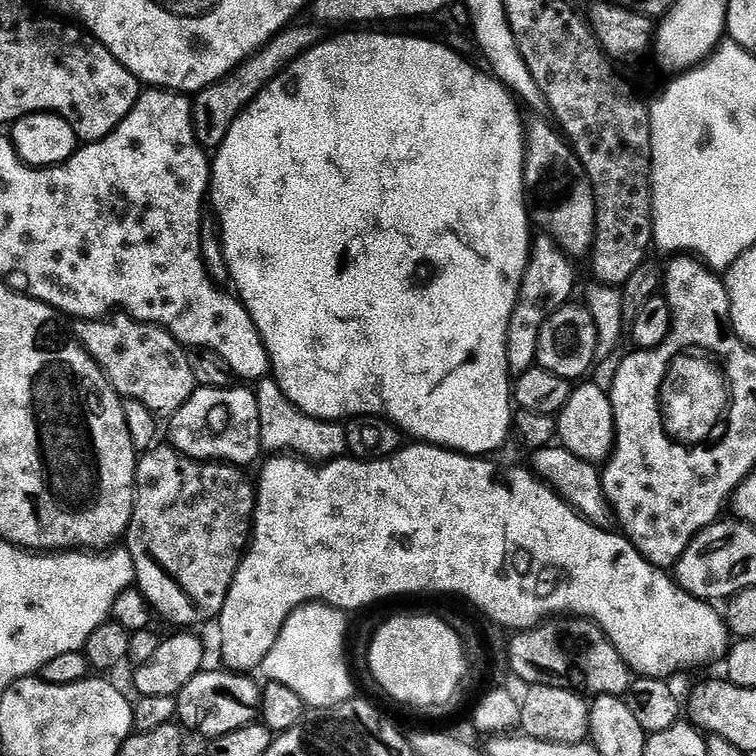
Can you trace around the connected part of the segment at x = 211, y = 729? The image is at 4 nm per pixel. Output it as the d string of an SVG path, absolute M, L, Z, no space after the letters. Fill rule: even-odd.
M202 670L182 690L176 698L176 715L179 723L189 733L197 732L200 736L215 738L230 734L230 730L242 730L242 726L255 724L260 711L261 685L255 684L248 674L239 672L208 672Z

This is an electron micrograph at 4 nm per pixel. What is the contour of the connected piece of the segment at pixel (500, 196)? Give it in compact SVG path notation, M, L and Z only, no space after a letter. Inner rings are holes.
M348 30L348 31L345 31L345 32L348 32L348 33L346 33L346 34L345 34L345 36L336 36L336 37L334 37L334 38L333 38L333 40L328 40L328 39L325 39L325 40L324 40L324 41L323 41L323 42L321 42L321 43L319 43L319 44L317 44L317 45L316 45L316 47L315 47L315 48L311 48L311 50L309 50L309 52L306 52L306 53L304 53L304 55L302 55L302 56L300 56L300 57L299 57L299 58L297 58L297 60L296 60L296 61L295 61L295 62L294 62L294 63L292 63L292 65L291 65L291 66L289 66L289 67L288 67L288 69L287 69L287 70L286 70L286 71L284 71L284 72L282 72L282 73L280 73L280 75L278 75L278 76L275 76L275 78L274 78L274 79L272 79L272 80L271 80L271 82L269 82L269 83L268 83L268 85L266 85L266 86L265 86L265 88L264 88L264 89L262 89L262 91L260 91L260 92L259 92L259 94L257 94L257 95L256 95L256 99L255 99L255 100L253 100L253 101L252 101L252 103L251 103L251 104L249 104L249 105L248 105L248 107L247 107L247 108L245 108L245 109L244 109L244 111L243 111L243 112L241 112L241 113L240 113L240 115L239 115L239 116L237 116L237 118L236 118L236 120L235 120L235 122L233 122L233 123L232 123L232 125L231 125L231 126L230 126L230 130L229 130L229 131L228 131L228 133L227 133L227 134L226 134L226 138L225 138L225 139L224 139L224 141L222 141L222 142L221 142L221 143L220 143L220 147L219 147L219 148L217 148L217 149L215 149L215 152L214 152L214 159L213 159L213 160L212 160L212 161L211 161L211 165L212 165L212 182L211 182L211 185L210 185L210 200L211 200L211 203L213 203L213 202L214 202L214 203L216 203L216 209L214 209L214 215L215 215L215 217L216 217L216 219L217 219L217 220L219 220L219 222L220 222L220 242L221 242L221 244L223 244L223 245L224 245L224 257L225 257L225 258L226 258L226 262L227 262L227 263L228 263L228 275L229 275L229 277L230 277L230 284L231 284L231 287L233 287L233 286L234 286L234 287L236 287L236 289L234 289L234 292L235 292L235 295L236 295L236 296L237 296L237 297L238 297L238 299L239 299L239 301L240 301L240 303L241 303L241 304L243 304L243 306L244 306L244 309L245 309L245 310L247 310L247 312L248 312L248 313L249 313L249 314L250 314L250 318L251 318L251 319L252 319L252 321L253 321L253 322L254 322L254 326L255 326L255 327L256 327L256 329L257 329L257 330L258 330L258 334L259 334L259 335L260 335L260 337L261 337L261 338L262 338L262 342L263 342L263 343L264 343L264 345L265 345L265 346L266 346L266 350L267 350L267 351L268 351L268 363L269 363L269 365L270 365L270 372L271 372L271 375L272 375L272 376L273 376L273 377L274 377L274 379L275 379L275 380L276 380L276 381L277 381L277 382L278 382L278 386L279 386L279 387L280 387L280 388L281 388L281 390L283 390L283 391L284 391L284 393L285 393L285 394L286 394L286 398L290 398L290 402L294 402L294 406L298 406L298 410L302 410L302 411L303 411L303 412L304 412L304 413L306 413L306 415L307 415L307 416L313 416L313 417L314 417L314 418L318 418L318 419L319 419L319 420L334 420L334 421L337 421L337 422L347 422L347 421L349 421L349 420L351 420L351 419L352 419L352 417L354 417L354 416L383 416L383 417L384 417L384 419L386 419L386 420L391 420L391 421L392 421L392 423L393 423L393 424L395 424L395 425L396 425L396 427L397 427L397 428L399 428L399 429L400 429L400 431L401 431L401 433L404 433L404 434L407 434L407 435L408 435L408 432L409 432L409 434L410 434L410 435L412 435L412 437L411 437L411 439L412 439L412 440L413 440L413 441L416 441L416 442L423 442L423 443L425 443L425 444L435 444L435 445L437 445L437 446L439 446L439 447L442 447L442 448L447 448L447 449L449 449L449 450L451 450L451 451L454 451L454 452L462 452L462 453L465 453L465 454L467 454L467 455L470 455L470 456L475 456L475 457L477 457L477 458L480 458L480 457L483 457L483 456L484 456L484 455L485 455L485 454L492 454L492 453L488 453L488 452L492 452L492 451L494 451L494 450L495 450L495 448L500 448L500 447L502 447L502 446L503 446L503 444L504 444L504 443L506 443L506 442L507 442L507 440L508 440L508 436L509 436L509 440L510 440L510 433L511 433L511 432L512 432L512 431L513 431L513 428L514 428L514 380L513 380L513 377L512 377L512 376L511 376L511 375L510 375L510 376L509 376L509 377L508 377L508 364L509 364L509 366L510 366L510 367L512 367L512 368L513 368L513 370L514 370L514 371L513 371L513 373L516 373L516 374L519 374L519 373L522 373L522 372L525 372L525 370L526 370L526 369L527 369L527 368L530 368L530 367L533 367L533 365L535 365L535 364L536 364L536 355L537 355L537 354L538 354L538 338L539 338L539 337L540 337L540 331L541 331L541 330L542 330L542 326L543 326L543 325L544 325L544 324L545 324L545 322L546 322L546 321L548 321L548 319L547 319L547 318L545 318L545 317L544 317L544 312L548 312L548 308L555 308L555 309L556 309L556 311L558 311L558 310L559 310L559 308L558 308L558 307L556 307L556 304L559 304L559 305L560 305L560 307L564 307L564 306L563 306L563 304L562 304L562 303L560 303L560 300L563 300L563 302L565 302L565 303L566 303L566 304L567 304L567 303L569 303L569 301L571 301L571 300L572 300L572 299L573 299L573 296L572 296L572 287L574 287L574 286L575 286L575 284L576 284L576 272L575 272L575 270L574 270L574 269L572 269L572 267L574 267L574 264L573 264L573 261L572 261L572 260L571 260L571 259L569 259L569 257L567 257L567 256L565 256L565 255L564 255L564 251L562 251L562 249L560 249L560 247L558 247L558 246L557 246L557 244L556 244L556 243L555 243L555 242L553 242L553 241L552 241L552 240L551 240L551 239L550 239L550 238L549 238L549 237L547 237L547 236L545 236L545 235L543 235L543 234L540 234L540 235L537 235L537 237L538 237L538 238L537 238L537 240L536 240L536 245L534 245L534 246L533 246L533 248L532 248L532 232L533 232L533 233L534 233L534 228L533 228L533 225L532 225L532 224L531 224L531 223L530 223L530 204L529 204L529 201L528 201L528 200L527 200L527 199L526 199L526 189L525 189L525 187L524 187L524 154L525 154L525 151L526 151L526 127L525 127L525 128L524 128L524 120L523 120L523 118L522 118L522 117L520 117L520 110L521 110L521 111L522 111L522 108L521 108L521 105L520 105L520 104L519 104L519 103L518 103L518 100L517 100L517 97L516 97L516 96L515 96L515 95L513 95L513 94L512 94L512 92L510 92L510 91L509 91L509 88L508 88L508 87L507 87L507 86L506 86L506 85L504 85L504 84L502 84L502 83L500 83L500 81L499 81L499 80L497 80L497 79L496 79L496 77L495 77L495 76L494 76L494 75L492 75L492 74L489 74L489 73L488 73L488 72L487 72L487 71L484 71L484 72L485 72L485 73L484 73L484 72L479 72L479 70L478 70L478 69L476 69L476 68L475 68L475 66L474 66L474 65L472 65L472 64L467 64L467 62L468 62L468 60L467 60L467 59L465 59L465 57L464 57L464 56L463 56L463 55L460 55L460 54L459 54L459 53L457 53L457 52L453 52L453 51L452 51L452 49L451 49L451 48L450 48L450 47L449 47L449 45L448 45L448 44L447 44L447 43L444 43L444 42L442 42L442 44L435 44L435 42L434 42L434 41L432 41L432 40L423 40L423 38L422 38L422 37L420 37L420 36L391 36L391 34L390 34L390 33L388 33L388 32L368 32L368 31L372 31L372 30ZM520 292L521 292L521 294L522 294L522 295L524 295L524 296L525 296L525 298L526 298L526 299L528 299L528 300L524 300L524 301L522 301L522 302L521 302L521 304L520 304L520 305L518 305L518 306L517 306L517 308L516 308L516 299L518 299L518 298L519 298L519 296L520 296Z

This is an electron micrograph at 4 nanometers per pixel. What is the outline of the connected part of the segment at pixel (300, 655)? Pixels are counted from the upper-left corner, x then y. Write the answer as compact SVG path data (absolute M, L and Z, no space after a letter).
M323 602L304 604L290 614L282 626L270 654L260 663L264 680L290 686L309 709L329 708L353 699L352 672L344 657L344 639L348 636L348 620L339 608Z

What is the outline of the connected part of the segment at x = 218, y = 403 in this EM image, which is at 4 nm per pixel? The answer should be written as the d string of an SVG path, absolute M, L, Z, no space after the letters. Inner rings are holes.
M248 386L224 387L197 387L196 393L177 412L172 413L172 425L168 428L171 447L177 448L191 460L227 462L233 466L252 464L262 456L256 393Z

